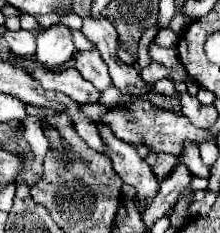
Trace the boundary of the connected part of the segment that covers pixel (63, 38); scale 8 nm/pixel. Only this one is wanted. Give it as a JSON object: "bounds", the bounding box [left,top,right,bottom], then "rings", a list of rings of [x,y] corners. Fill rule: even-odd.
{"bounds":[36,24,76,70],"rings":[[[62,24],[50,26],[44,34],[38,36],[36,62],[40,62],[46,70],[62,70],[74,52],[76,48],[70,30]]]}

